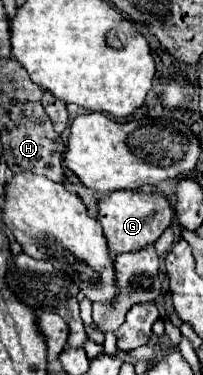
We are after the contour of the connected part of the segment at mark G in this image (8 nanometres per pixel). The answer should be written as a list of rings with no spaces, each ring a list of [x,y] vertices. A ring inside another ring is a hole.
[[[115,191],[99,201],[99,223],[109,241],[113,255],[125,251],[137,251],[149,243],[155,243],[159,235],[173,223],[175,209],[171,201],[161,193],[141,193],[141,191]]]

